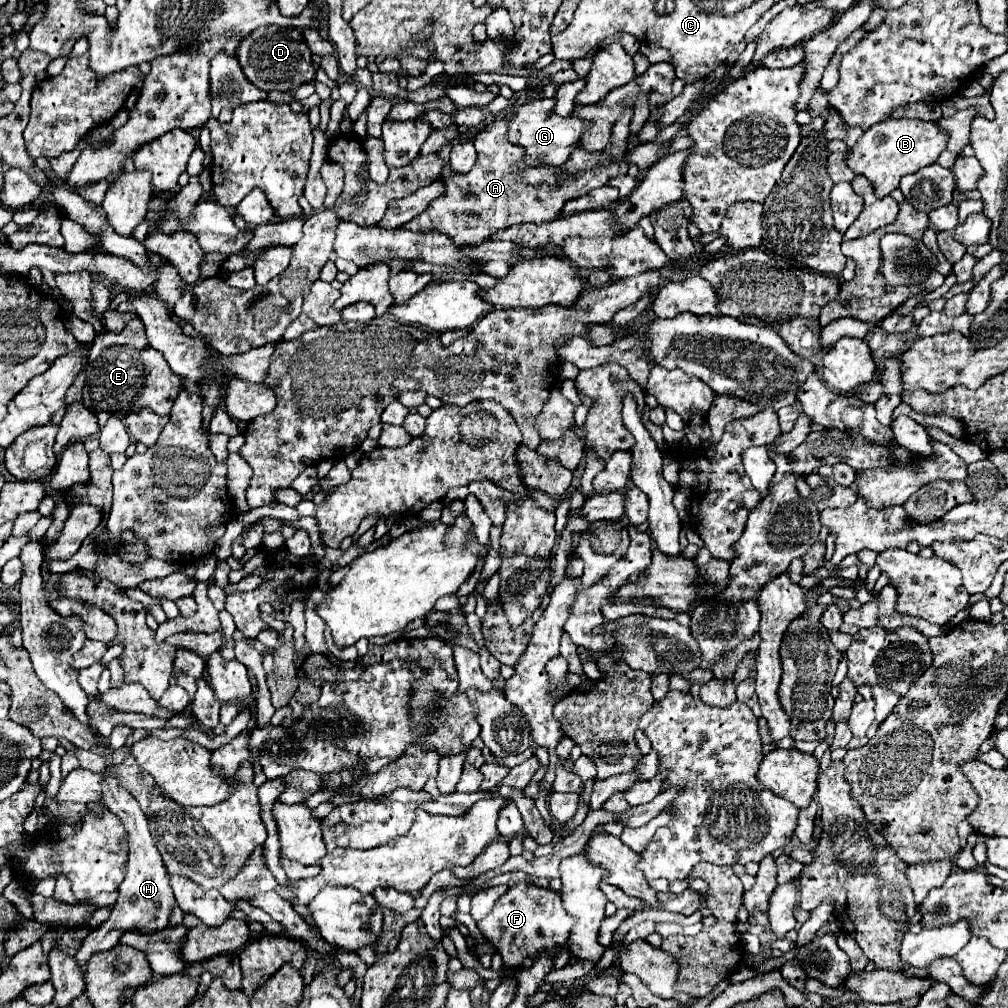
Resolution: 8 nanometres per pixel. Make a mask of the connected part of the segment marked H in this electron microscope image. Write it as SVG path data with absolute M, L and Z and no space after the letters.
M107 766L107 770L103 772L103 800L105 800L107 808L115 816L119 816L119 820L123 822L123 826L129 834L129 862L127 862L127 876L119 886L119 898L117 898L117 904L115 904L109 920L105 920L99 928L93 928L87 934L87 940L83 940L79 952L75 954L81 970L85 970L85 964L93 952L111 950L115 944L119 944L119 938L129 930L155 932L155 930L167 928L169 914L177 906L171 886L169 886L169 876L167 876L163 860L153 844L147 820L145 820L137 800L133 798L133 794L121 784L117 774L113 774L109 768L113 768L113 766Z

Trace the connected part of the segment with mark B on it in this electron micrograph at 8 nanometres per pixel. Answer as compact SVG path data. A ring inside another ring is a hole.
M891 118L875 124L859 138L859 142L851 148L851 154L847 156L847 164L855 174L867 176L875 186L875 194L883 198L895 188L899 188L901 176L913 174L929 164L935 164L939 154L947 148L947 140L949 134L937 122L915 118Z

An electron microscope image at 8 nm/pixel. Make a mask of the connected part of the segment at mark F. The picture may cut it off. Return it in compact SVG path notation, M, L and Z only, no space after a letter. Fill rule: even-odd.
M527 882L511 886L495 902L489 916L477 922L485 940L501 952L503 968L521 968L525 958L535 960L543 952L553 958L561 950L567 950L567 934L571 932L573 924L575 920L565 912L559 894Z

